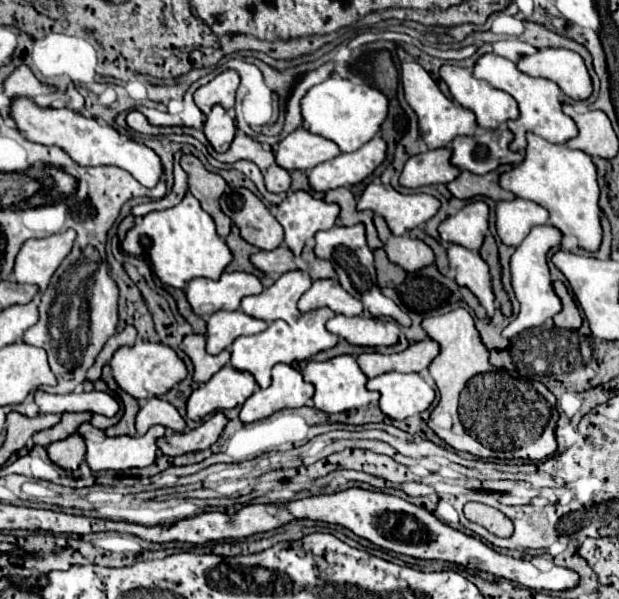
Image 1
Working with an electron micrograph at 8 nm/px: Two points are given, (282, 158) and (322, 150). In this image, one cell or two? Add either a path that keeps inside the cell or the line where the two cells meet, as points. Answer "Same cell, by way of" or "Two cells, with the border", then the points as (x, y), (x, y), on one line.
Same cell, by way of (302, 150)

